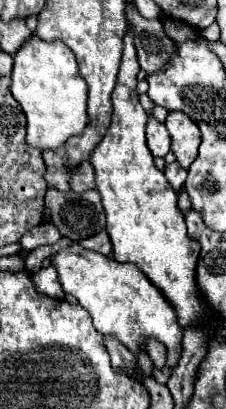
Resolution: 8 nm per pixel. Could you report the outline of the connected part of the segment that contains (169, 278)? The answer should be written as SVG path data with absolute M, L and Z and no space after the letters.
M126 29L120 73L112 91L112 121L100 143L92 149L90 163L96 173L96 189L100 191L106 209L106 231L112 239L114 259L120 263L134 263L172 303L180 327L188 327L206 317L194 279L200 245L186 235L184 217L176 207L178 197L164 173L156 169L152 153L146 147L144 127L148 115L138 101L138 71L140 65L132 29Z

